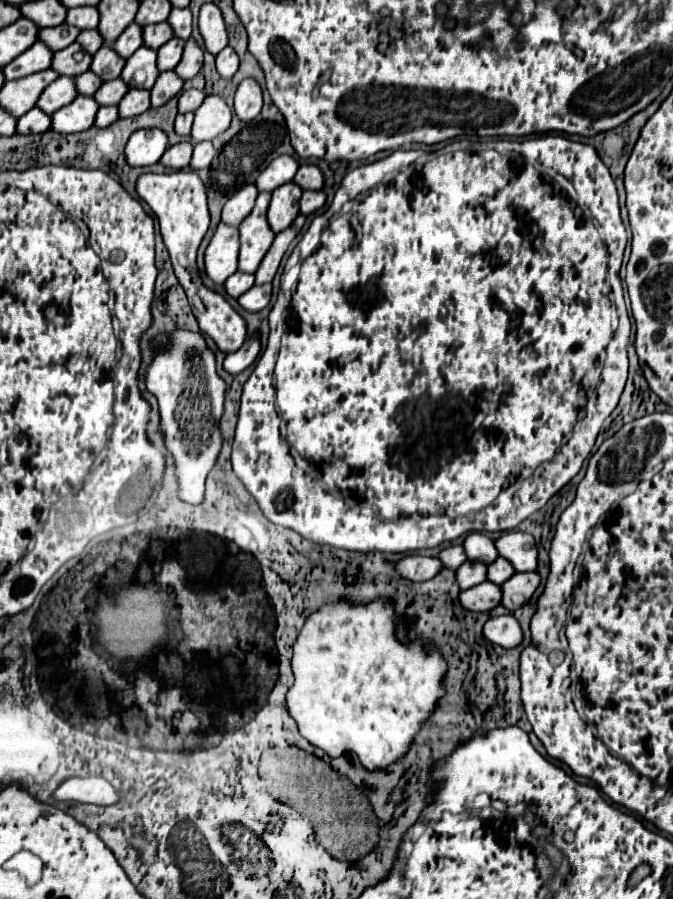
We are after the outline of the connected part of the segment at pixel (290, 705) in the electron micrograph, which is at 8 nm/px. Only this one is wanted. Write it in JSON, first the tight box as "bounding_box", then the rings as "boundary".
{"bounding_box":[287,601,447,771],"boundary":[[[383,601],[369,603],[367,607],[351,607],[349,603],[325,605],[325,607],[321,607],[317,613],[313,613],[305,621],[305,625],[303,625],[303,629],[301,629],[295,645],[293,645],[293,661],[291,661],[291,665],[293,665],[293,673],[295,673],[295,683],[289,689],[289,693],[287,693],[287,709],[289,709],[291,717],[297,721],[299,733],[307,741],[311,741],[315,747],[323,749],[329,757],[339,757],[339,755],[349,753],[349,751],[355,753],[355,755],[359,755],[361,763],[367,769],[371,769],[371,771],[373,769],[385,769],[389,763],[397,761],[399,757],[403,757],[403,753],[407,753],[407,749],[409,749],[409,745],[411,745],[417,729],[431,715],[431,709],[435,709],[437,699],[443,697],[443,693],[445,693],[443,685],[441,685],[441,679],[443,679],[443,673],[447,671],[447,665],[441,659],[441,655],[439,653],[427,653],[427,651],[423,651],[423,647],[419,643],[401,645],[395,639],[395,623],[393,623],[393,615],[391,613],[393,613],[393,609],[387,607]]]}

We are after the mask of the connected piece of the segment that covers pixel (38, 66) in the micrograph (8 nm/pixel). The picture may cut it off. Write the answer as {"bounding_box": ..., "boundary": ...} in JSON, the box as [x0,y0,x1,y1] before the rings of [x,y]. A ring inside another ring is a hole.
{"bounding_box":[3,41,53,81],"boundary":[[[37,41],[37,43],[31,45],[27,51],[23,51],[15,61],[11,61],[9,65],[3,67],[5,81],[21,79],[21,77],[27,77],[27,75],[31,75],[31,73],[49,69],[49,65],[51,65],[51,55],[53,55],[53,51],[47,49],[45,43]]]}

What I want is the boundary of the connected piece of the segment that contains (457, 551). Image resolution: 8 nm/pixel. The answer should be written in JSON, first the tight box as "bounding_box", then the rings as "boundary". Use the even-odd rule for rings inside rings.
{"bounding_box":[439,545,465,569],"boundary":[[[455,545],[455,547],[447,547],[439,553],[439,561],[443,563],[445,569],[457,569],[463,561],[465,561],[465,551],[461,545]]]}

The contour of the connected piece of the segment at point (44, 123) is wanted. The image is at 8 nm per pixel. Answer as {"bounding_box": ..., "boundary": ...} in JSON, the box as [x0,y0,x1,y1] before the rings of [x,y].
{"bounding_box":[17,107,51,135],"boundary":[[[33,107],[23,117],[17,119],[17,133],[19,135],[31,135],[31,133],[43,133],[51,125],[49,115],[45,115],[39,107]]]}

